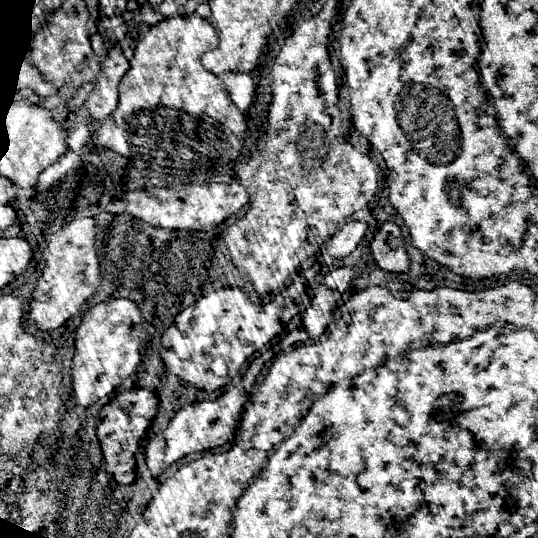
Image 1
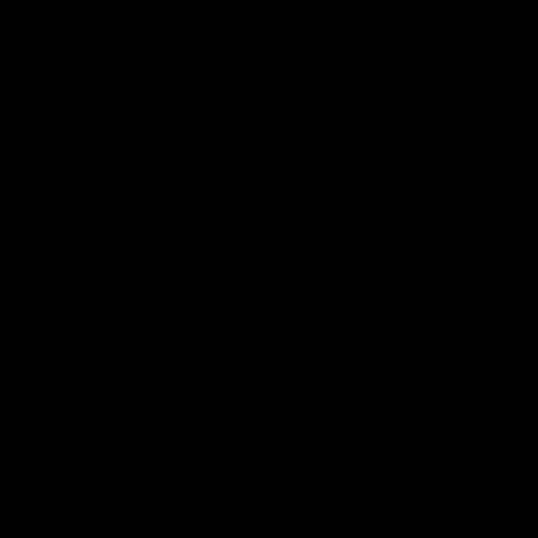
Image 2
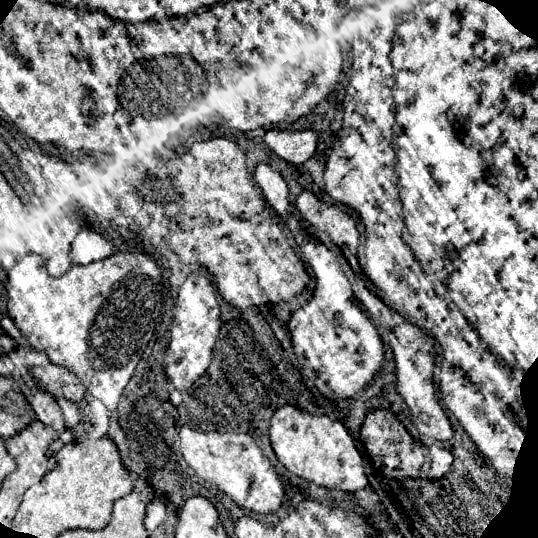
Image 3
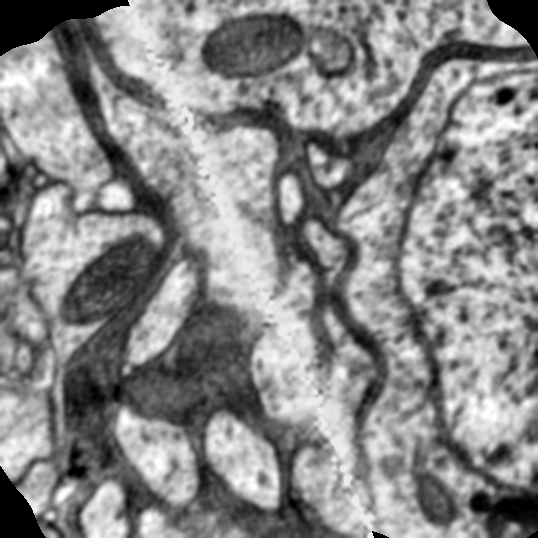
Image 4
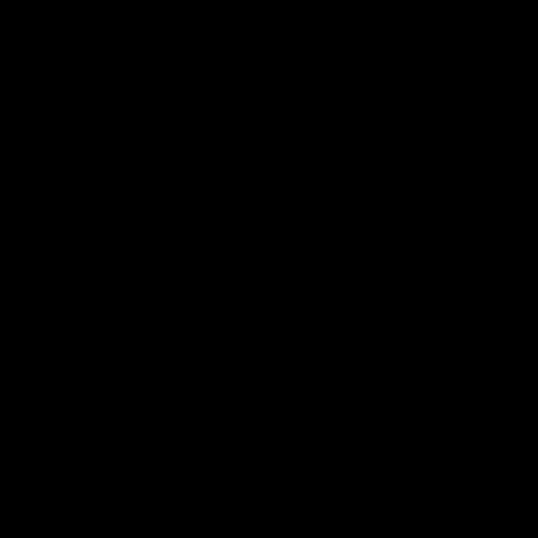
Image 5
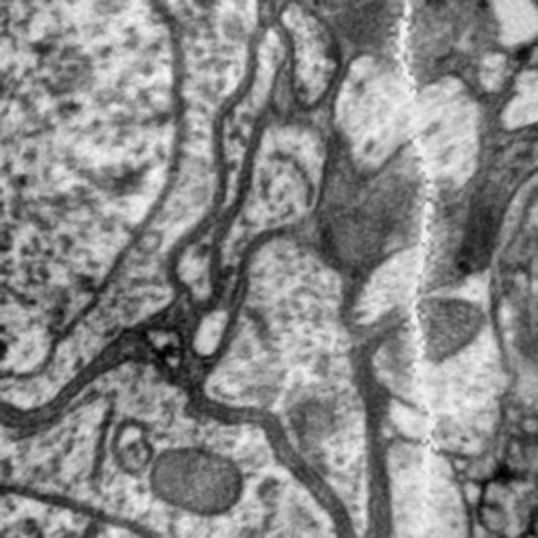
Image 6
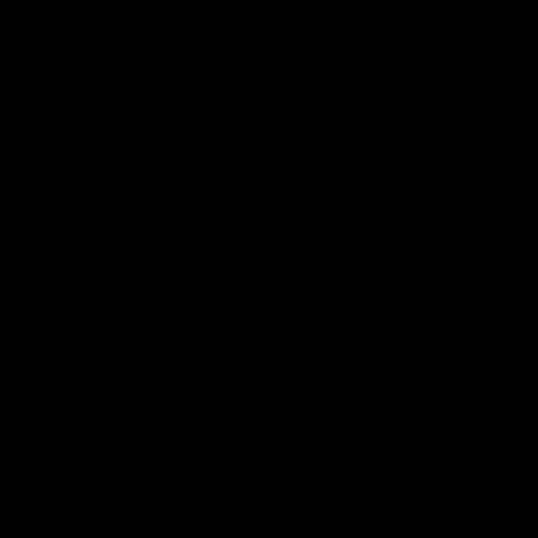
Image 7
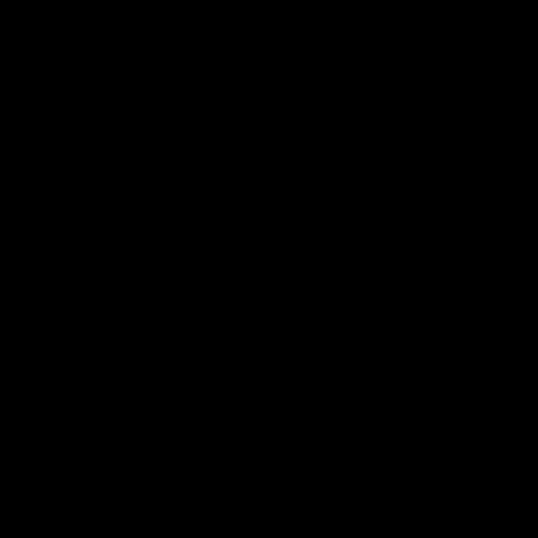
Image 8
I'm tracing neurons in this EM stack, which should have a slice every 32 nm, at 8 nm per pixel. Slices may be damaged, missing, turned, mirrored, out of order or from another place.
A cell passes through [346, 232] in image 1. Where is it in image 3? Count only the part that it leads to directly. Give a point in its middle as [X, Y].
[274, 187]

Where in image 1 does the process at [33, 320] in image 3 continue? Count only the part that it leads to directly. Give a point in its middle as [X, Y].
[170, 111]

